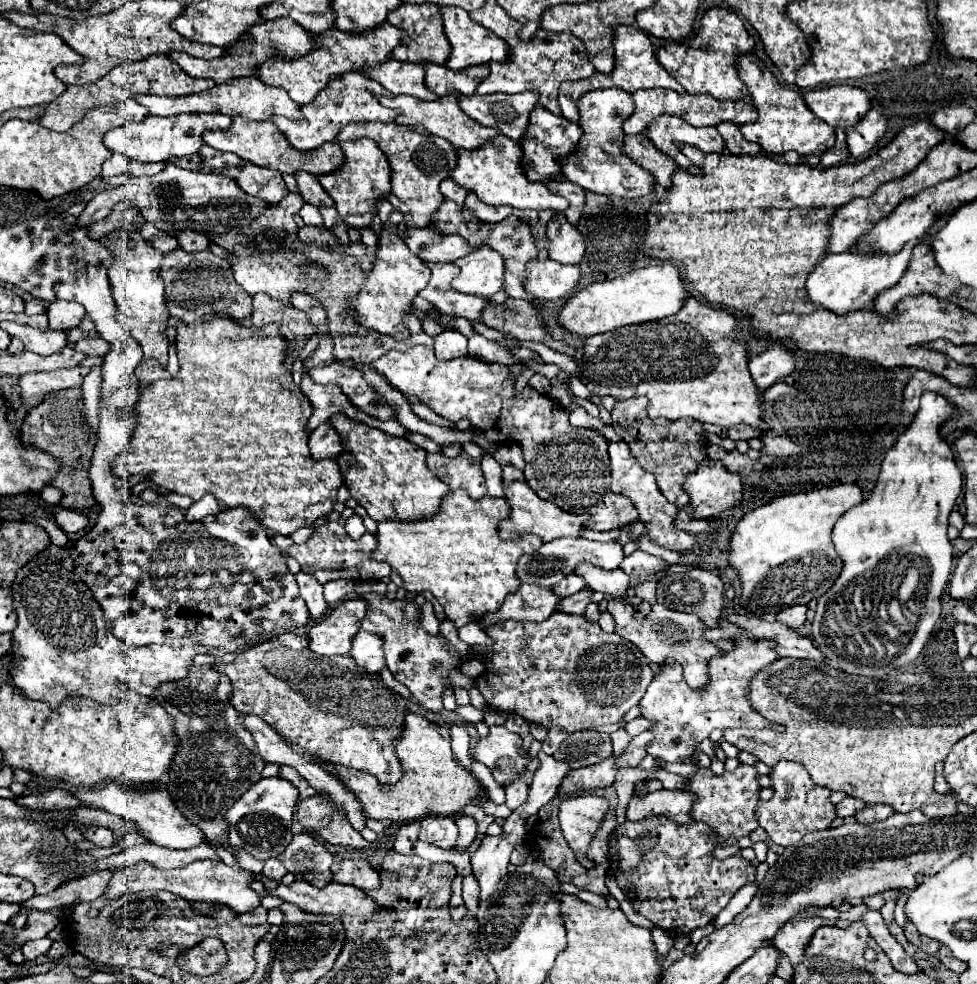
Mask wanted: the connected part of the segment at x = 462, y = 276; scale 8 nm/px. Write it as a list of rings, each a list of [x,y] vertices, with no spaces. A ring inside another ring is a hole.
[[[475,248],[463,258],[455,260],[455,264],[461,270],[451,282],[457,292],[491,298],[501,290],[505,266],[499,252],[491,248]]]

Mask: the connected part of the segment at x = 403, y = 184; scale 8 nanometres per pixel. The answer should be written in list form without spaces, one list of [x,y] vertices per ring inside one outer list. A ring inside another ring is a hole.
[[[351,122],[347,124],[339,136],[339,140],[355,140],[355,138],[371,138],[379,144],[383,154],[389,160],[391,166],[391,186],[393,194],[407,204],[409,212],[405,212],[403,222],[407,228],[423,228],[427,220],[431,218],[431,212],[435,212],[435,206],[443,202],[443,194],[439,192],[439,182],[451,174],[451,168],[455,166],[455,156],[453,156],[453,146],[431,134],[419,134],[413,128],[399,126],[399,124],[385,124],[385,122]]]

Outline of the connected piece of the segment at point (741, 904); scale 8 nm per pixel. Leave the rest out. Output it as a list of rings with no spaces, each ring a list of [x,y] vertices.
[[[745,884],[745,886],[731,898],[731,904],[727,904],[727,908],[713,920],[713,926],[715,926],[715,928],[727,926],[739,912],[743,912],[743,910],[749,906],[749,902],[751,902],[753,896],[757,894],[757,890],[759,890],[759,884]]]

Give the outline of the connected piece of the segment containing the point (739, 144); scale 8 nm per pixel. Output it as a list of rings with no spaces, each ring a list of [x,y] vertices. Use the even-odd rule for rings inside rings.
[[[719,122],[717,124],[717,130],[719,134],[723,136],[723,142],[725,142],[725,150],[731,152],[731,154],[761,154],[761,148],[755,144],[755,142],[749,142],[743,138],[743,134],[739,132],[739,126],[737,124],[729,124],[729,122]]]

